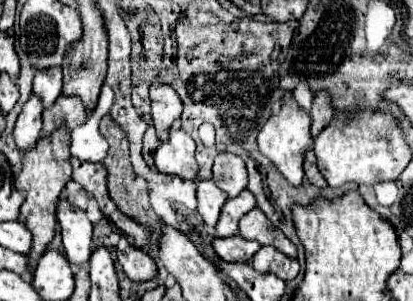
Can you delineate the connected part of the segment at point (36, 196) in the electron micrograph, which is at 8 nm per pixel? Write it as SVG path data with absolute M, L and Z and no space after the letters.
M62 125L58 131L54 131L50 137L40 137L32 149L24 153L24 167L16 177L16 187L26 191L26 201L22 205L22 217L26 227L34 235L32 251L30 251L30 271L34 271L32 265L36 265L38 257L44 253L46 245L54 237L54 225L56 225L56 203L60 191L66 187L66 183L72 177L72 165L70 165L70 133L66 125Z

